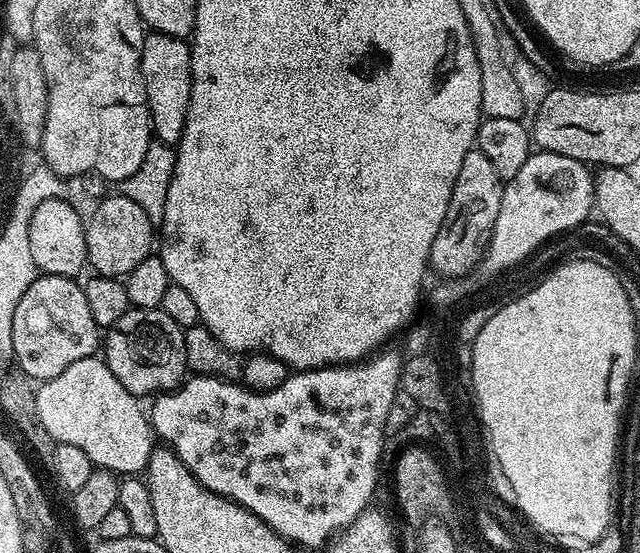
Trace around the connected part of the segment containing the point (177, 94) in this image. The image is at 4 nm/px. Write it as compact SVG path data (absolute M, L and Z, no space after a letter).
M148 33L141 52L141 76L151 109L151 128L154 137L172 148L178 147L185 132L191 95L191 47L182 38L168 34Z

